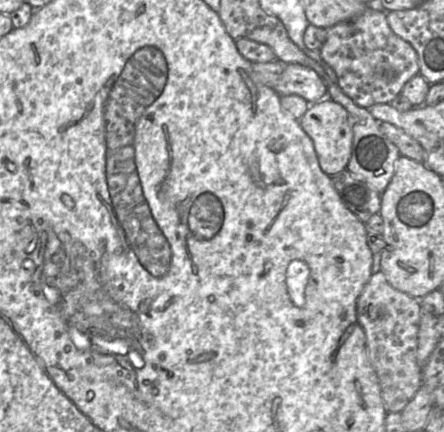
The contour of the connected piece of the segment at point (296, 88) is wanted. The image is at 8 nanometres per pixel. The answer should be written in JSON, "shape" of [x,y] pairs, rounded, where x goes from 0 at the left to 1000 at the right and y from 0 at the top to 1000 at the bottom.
{"shape":[[[667,146],[642,153],[615,206],[628,222],[673,220],[696,241],[716,238],[739,213],[736,197],[709,164]]]}

